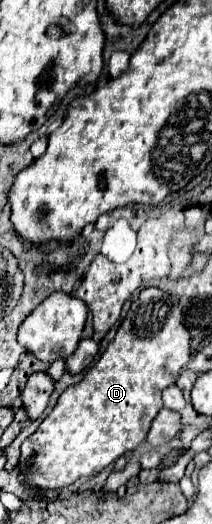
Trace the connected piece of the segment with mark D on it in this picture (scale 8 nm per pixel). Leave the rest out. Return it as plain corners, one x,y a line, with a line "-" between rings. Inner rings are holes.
157,286
143,288
139,296
131,302
127,316
123,318
107,350
101,354
99,362
91,370
87,370
87,374
79,384
69,386
59,396
49,416
23,442
19,472
23,474
25,484
37,488
51,488
51,490
69,486
81,476
99,474
105,466
115,462
119,456
135,450
145,440
151,420
163,408
163,400
161,400
163,388
175,384
181,368
191,360
189,338
191,336
183,326
183,312
179,306
179,298
163,292

